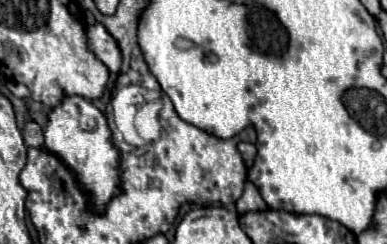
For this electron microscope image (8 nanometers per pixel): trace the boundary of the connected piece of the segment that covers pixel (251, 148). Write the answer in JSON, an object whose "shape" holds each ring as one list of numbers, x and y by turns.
{"shape":[[240,142,240,144,238,144,238,150,240,150,246,166,252,166,252,162,254,162,254,158,256,158,256,146,254,146,254,144,248,144,248,142]]}

